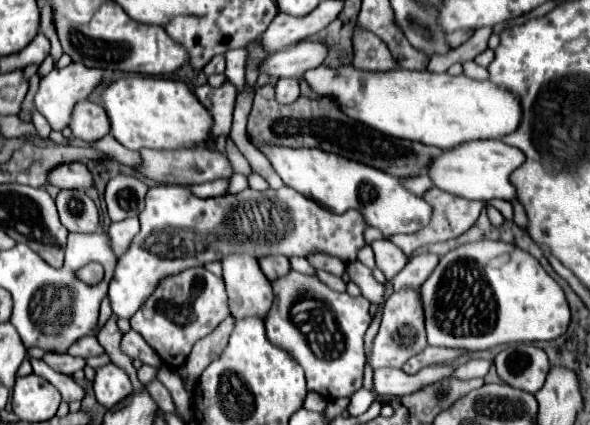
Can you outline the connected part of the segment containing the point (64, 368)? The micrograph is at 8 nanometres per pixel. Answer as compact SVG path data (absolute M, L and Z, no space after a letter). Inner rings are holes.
M48 352L48 354L44 354L42 360L52 370L56 370L60 374L68 374L68 376L72 376L76 370L82 370L86 366L86 360L84 358L74 358L70 354L54 354L54 352Z

